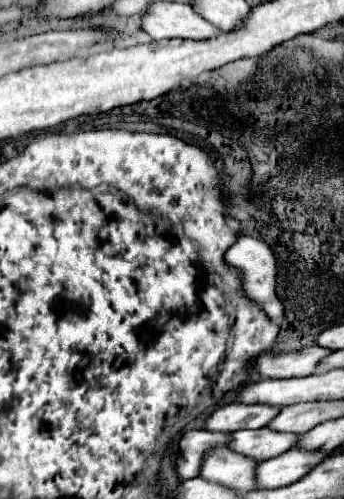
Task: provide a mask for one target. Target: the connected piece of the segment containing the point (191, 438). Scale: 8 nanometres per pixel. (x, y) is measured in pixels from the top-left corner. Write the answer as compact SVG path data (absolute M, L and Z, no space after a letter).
M187 431L183 433L179 447L181 453L177 457L177 473L181 479L193 479L199 475L199 465L207 455L207 449L215 449L215 445L227 445L231 441L229 433L211 433L211 431Z

